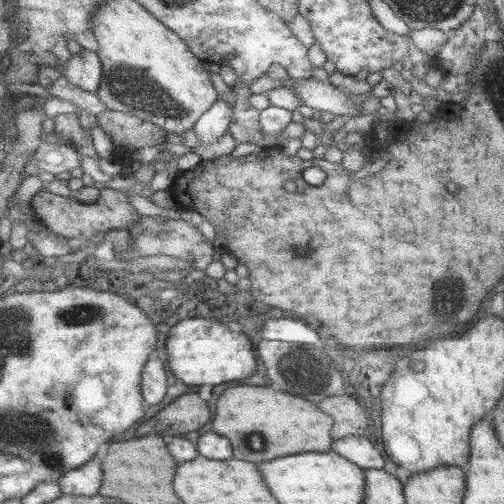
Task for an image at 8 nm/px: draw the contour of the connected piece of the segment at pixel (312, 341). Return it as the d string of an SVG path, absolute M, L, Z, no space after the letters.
M269 318L261 328L260 336L265 340L305 343L317 348L320 346L319 332L301 320L291 318Z

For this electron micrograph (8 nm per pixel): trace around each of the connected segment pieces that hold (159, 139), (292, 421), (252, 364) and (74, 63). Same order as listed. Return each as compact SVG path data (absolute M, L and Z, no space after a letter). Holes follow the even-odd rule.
M111 109L100 112L97 123L106 134L109 134L115 146L111 160L120 163L124 173L129 173L138 165L138 161L131 157L132 152L137 152L145 146L158 147L158 144L167 141L169 137L169 132L154 122Z
M235 386L221 394L216 404L217 414L212 423L212 431L231 440L237 459L249 462L265 462L279 456L302 454L303 452L332 451L331 432L334 419L317 408L315 402L297 398L287 392L277 392L267 386ZM263 442L265 448L261 444Z
M185 318L171 328L167 340L168 362L179 380L191 386L219 386L231 380L243 380L257 372L259 360L249 336L233 332L229 324L213 322L211 318Z
M83 48L72 55L63 67L64 76L83 90L97 92L103 78L103 64L98 52Z

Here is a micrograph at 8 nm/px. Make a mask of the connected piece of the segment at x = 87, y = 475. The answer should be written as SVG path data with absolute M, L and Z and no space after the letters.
M99 456L79 468L68 470L59 480L63 494L67 496L97 496L105 482L105 474L101 468Z

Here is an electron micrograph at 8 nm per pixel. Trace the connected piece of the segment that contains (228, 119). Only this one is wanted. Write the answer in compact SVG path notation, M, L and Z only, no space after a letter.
M219 99L213 106L199 118L194 131L201 144L211 144L219 140L225 132L230 132L233 122L234 110L225 100Z

